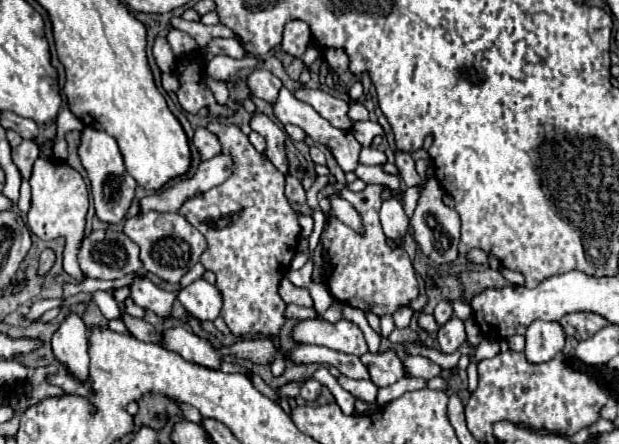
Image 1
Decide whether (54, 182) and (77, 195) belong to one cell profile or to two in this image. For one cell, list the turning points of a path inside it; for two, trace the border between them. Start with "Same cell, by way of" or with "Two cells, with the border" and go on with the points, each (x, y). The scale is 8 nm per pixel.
Same cell, by way of (65, 193)

